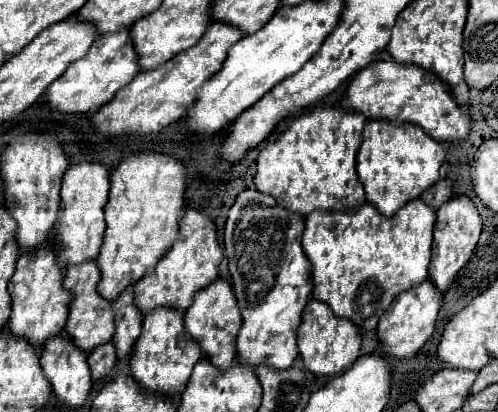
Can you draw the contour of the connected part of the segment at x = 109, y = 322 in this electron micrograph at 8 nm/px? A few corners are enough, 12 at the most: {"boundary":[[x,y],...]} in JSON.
{"boundary":[[95,261],[69,265],[65,331],[91,353],[115,331]]}

